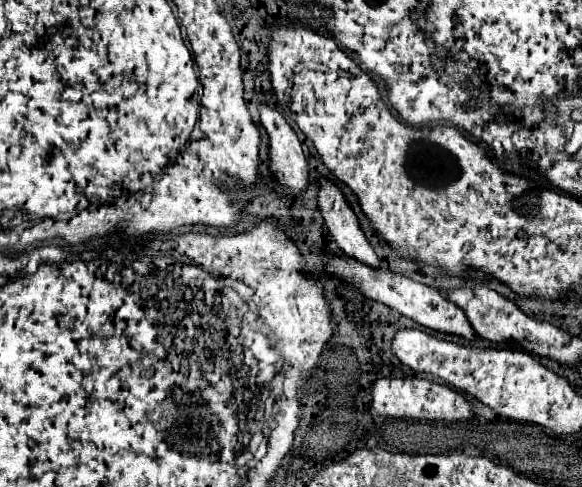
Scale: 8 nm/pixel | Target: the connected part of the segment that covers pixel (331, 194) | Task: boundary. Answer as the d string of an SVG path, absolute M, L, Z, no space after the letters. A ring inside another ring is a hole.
M321 180L319 188L319 210L325 218L325 226L329 228L335 244L341 248L345 256L351 256L363 264L369 264L371 268L379 268L381 262L363 236L357 216L347 204L341 190L331 184L329 180Z

